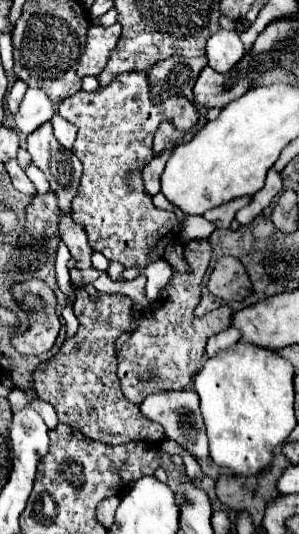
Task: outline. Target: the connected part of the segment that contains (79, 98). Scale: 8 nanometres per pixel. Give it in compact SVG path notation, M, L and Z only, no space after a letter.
M124 73L118 81L112 81L106 89L98 89L94 93L78 91L72 97L60 101L60 111L64 119L68 119L78 129L78 137L72 153L82 161L82 179L78 193L72 201L72 217L86 227L88 243L94 251L100 251L106 259L118 261L124 267L148 267L152 261L164 255L164 247L178 237L178 219L172 211L160 211L152 205L152 197L144 193L142 187L142 167L152 161L152 139L162 121L174 123L178 131L188 131L198 121L198 111L188 99L170 97L158 105L150 101L148 77L142 73Z

